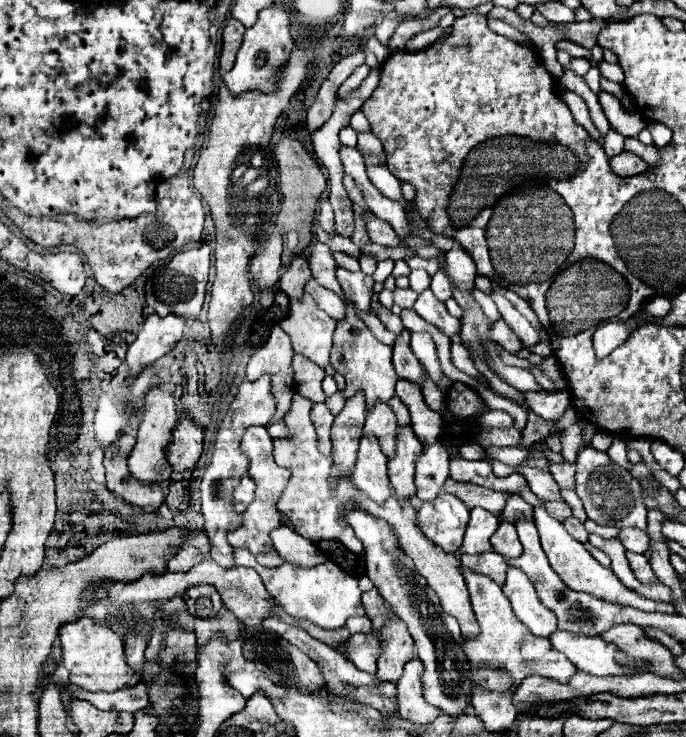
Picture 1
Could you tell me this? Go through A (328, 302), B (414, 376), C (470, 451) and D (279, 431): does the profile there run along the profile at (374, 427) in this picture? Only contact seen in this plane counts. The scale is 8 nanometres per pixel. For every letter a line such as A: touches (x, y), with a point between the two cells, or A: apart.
A: apart
B: apart
C: apart
D: apart

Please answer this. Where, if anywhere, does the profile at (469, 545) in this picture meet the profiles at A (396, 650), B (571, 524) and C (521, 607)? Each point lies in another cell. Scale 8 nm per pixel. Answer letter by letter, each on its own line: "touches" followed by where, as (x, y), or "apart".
A: apart
B: apart
C: apart

